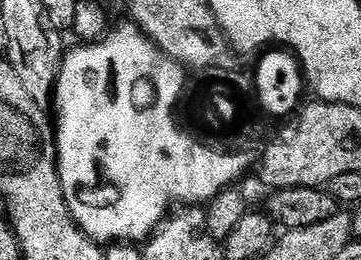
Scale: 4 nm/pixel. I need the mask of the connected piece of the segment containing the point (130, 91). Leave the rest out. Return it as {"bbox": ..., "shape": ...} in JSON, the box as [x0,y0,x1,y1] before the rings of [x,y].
{"bbox":[54,23,245,243],"shape":[[[132,23],[127,24],[121,29],[115,30],[113,28],[100,41],[77,44],[77,49],[69,48],[64,54],[64,60],[60,63],[60,74],[56,80],[56,92],[54,94],[56,158],[60,164],[62,191],[66,195],[66,203],[70,207],[72,217],[80,224],[80,230],[97,243],[147,242],[148,238],[160,226],[161,221],[169,216],[170,210],[173,208],[173,206],[171,207],[172,201],[181,201],[179,204],[184,207],[203,206],[228,186],[235,186],[239,182],[238,179],[241,180],[245,176],[244,157],[216,157],[216,153],[208,153],[208,149],[196,149],[196,145],[192,145],[192,141],[184,141],[184,145],[180,145],[180,137],[176,137],[176,133],[172,133],[172,121],[168,121],[168,112],[172,106],[172,97],[178,95],[183,69],[166,56],[146,36],[143,29]]]}

